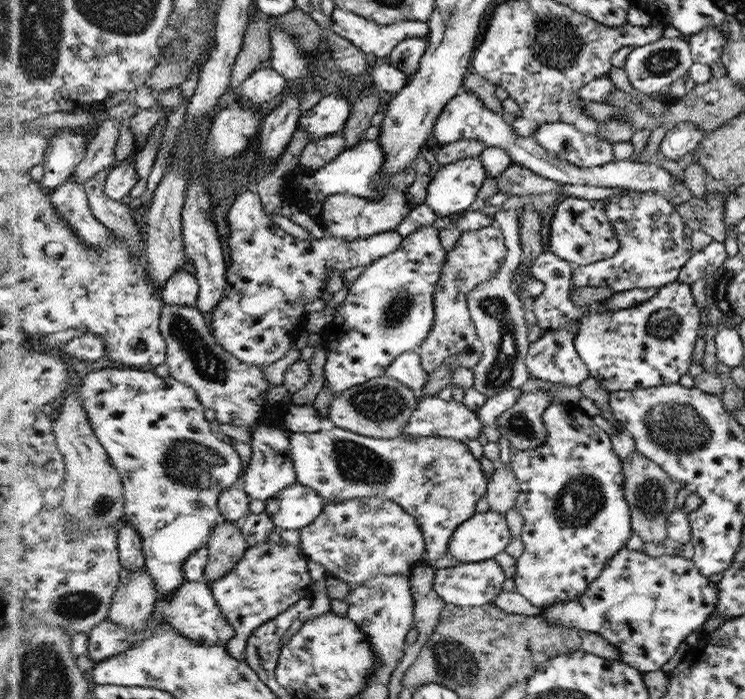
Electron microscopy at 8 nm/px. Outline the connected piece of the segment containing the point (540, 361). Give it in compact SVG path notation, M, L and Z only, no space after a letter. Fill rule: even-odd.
M577 320L569 322L564 328L556 332L543 333L538 341L531 342L527 352L525 363L531 376L540 380L565 384L566 386L577 387L589 376L589 370L585 362L579 357L579 352L575 349L573 338L577 331Z

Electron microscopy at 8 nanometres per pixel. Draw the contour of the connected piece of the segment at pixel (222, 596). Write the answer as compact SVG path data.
M268 540L261 545L249 547L245 557L231 573L211 584L220 608L237 630L237 637L228 644L230 655L240 661L247 660L246 652L248 652L248 642L252 634L256 633L266 622L273 621L278 615L292 609L292 606L296 605L298 601L308 597L313 591L313 584L314 582L308 574L308 558L297 546L286 542L278 545Z

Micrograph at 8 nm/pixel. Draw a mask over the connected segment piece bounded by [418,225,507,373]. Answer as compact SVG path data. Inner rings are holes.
M496 225L464 231L446 257L445 269L442 270L442 286L438 286L438 294L433 294L433 298L438 298L438 322L434 322L434 330L430 329L430 338L426 337L426 342L422 341L418 347L421 348L418 349L421 365L428 373L440 367L443 360L449 356L471 349L478 341L477 327L469 311L468 294L482 283L490 281L491 277L498 274L502 264L505 264L507 248L504 246L504 237L505 235Z

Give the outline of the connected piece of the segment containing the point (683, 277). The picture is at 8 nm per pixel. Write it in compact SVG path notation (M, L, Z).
M713 240L704 249L697 251L693 257L690 257L681 270L677 282L692 285L697 280L708 279L711 274L722 267L727 257L725 243Z

